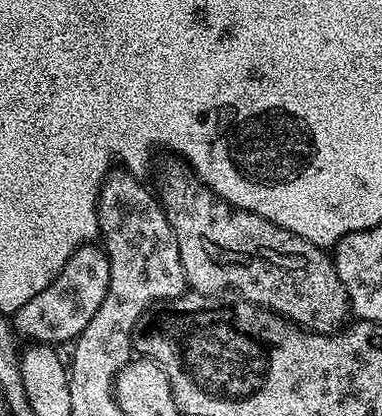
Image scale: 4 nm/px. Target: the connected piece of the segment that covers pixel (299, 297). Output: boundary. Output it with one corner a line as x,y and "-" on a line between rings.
167,156
160,164
153,190
172,226
173,236
177,236
181,268
194,293
215,296
220,292
234,292
254,306
263,306
272,314
294,322
302,329
312,330
314,334
336,333
346,323
343,321
349,318
349,307
345,284
341,284
332,255
324,247
314,246
253,212
230,206
196,178
194,170
178,157

